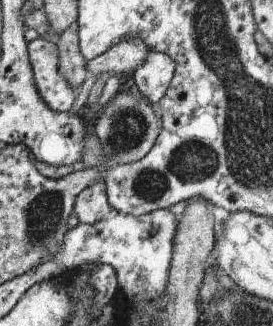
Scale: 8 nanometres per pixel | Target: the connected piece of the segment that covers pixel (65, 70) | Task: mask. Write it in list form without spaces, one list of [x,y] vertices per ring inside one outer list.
[[[77,21],[60,34],[57,45],[60,60],[59,68],[62,75],[76,87],[81,86],[88,78],[89,72],[86,67],[88,60],[83,56],[79,46]]]

